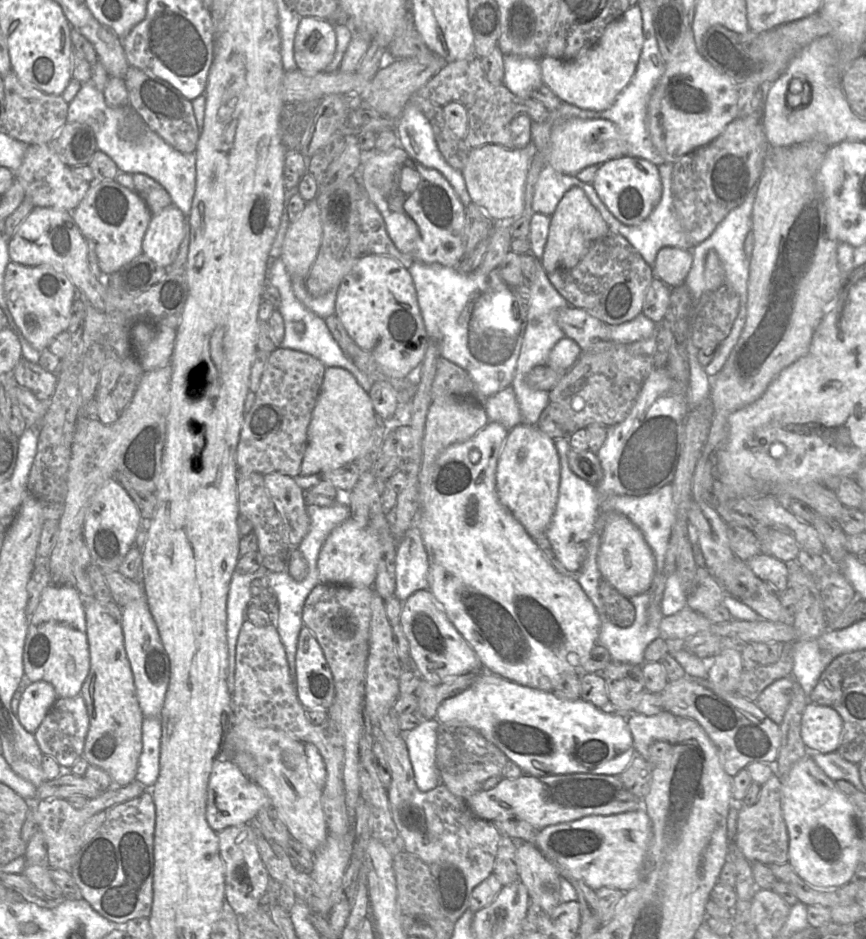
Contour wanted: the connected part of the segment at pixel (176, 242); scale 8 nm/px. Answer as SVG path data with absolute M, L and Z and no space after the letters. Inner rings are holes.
M174 204L152 215L142 242L142 254L157 265L170 268L184 238L186 216Z

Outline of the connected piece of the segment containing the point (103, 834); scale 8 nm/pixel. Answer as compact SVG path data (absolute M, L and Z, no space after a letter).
M151 791L116 804L107 810L107 818L97 834L78 852L72 875L80 888L82 898L106 919L126 923L131 919L148 918L153 902L154 832L156 808Z

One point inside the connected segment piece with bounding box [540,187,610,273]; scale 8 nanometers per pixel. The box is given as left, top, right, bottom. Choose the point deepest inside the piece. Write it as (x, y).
(575, 224)

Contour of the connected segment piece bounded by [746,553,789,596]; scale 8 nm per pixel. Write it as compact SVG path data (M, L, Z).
M762 553L746 562L752 572L768 583L778 596L788 588L789 570L786 562Z

